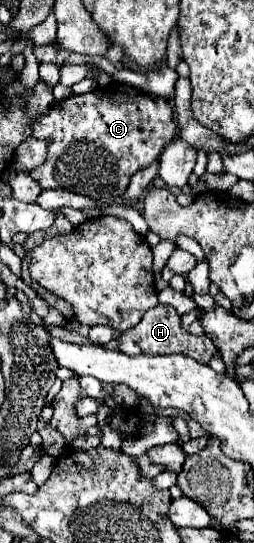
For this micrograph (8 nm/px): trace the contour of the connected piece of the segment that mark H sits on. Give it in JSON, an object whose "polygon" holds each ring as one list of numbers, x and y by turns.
{"polygon":[[157,304,155,308,147,310,145,318,133,330,123,332,117,338,117,342,119,342,119,350,127,356,139,356,139,354,169,355,181,352,185,356,195,358,201,364,209,364,209,360,217,354,213,340,209,336,195,336,189,330,185,330,181,326,181,316,177,314,177,310,173,306,167,306,167,304]]}

